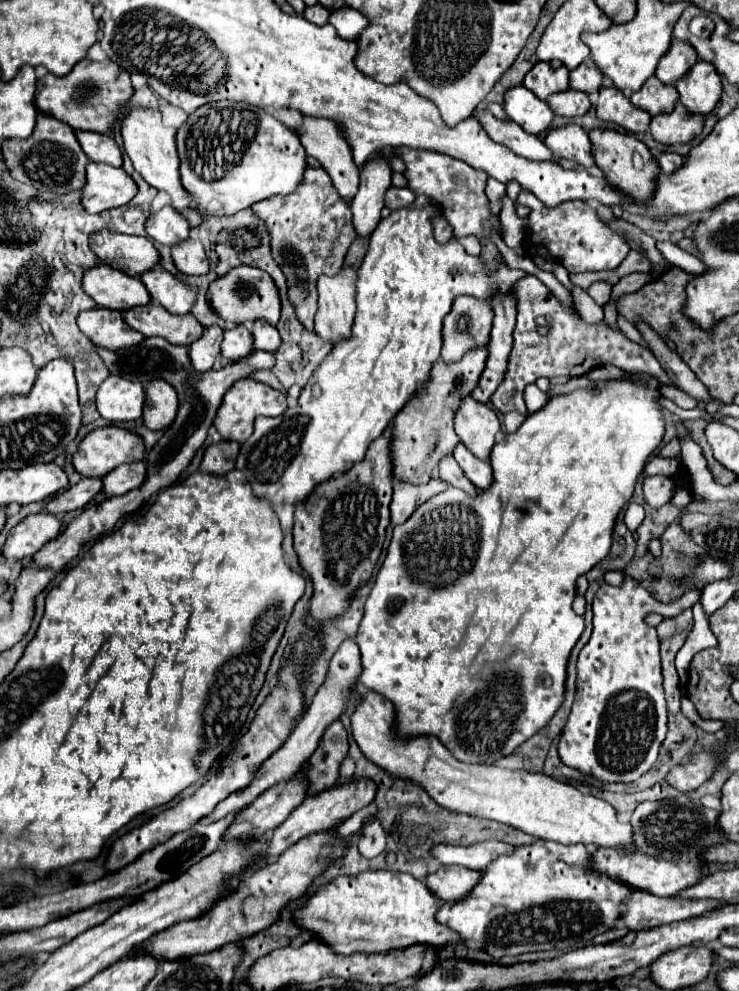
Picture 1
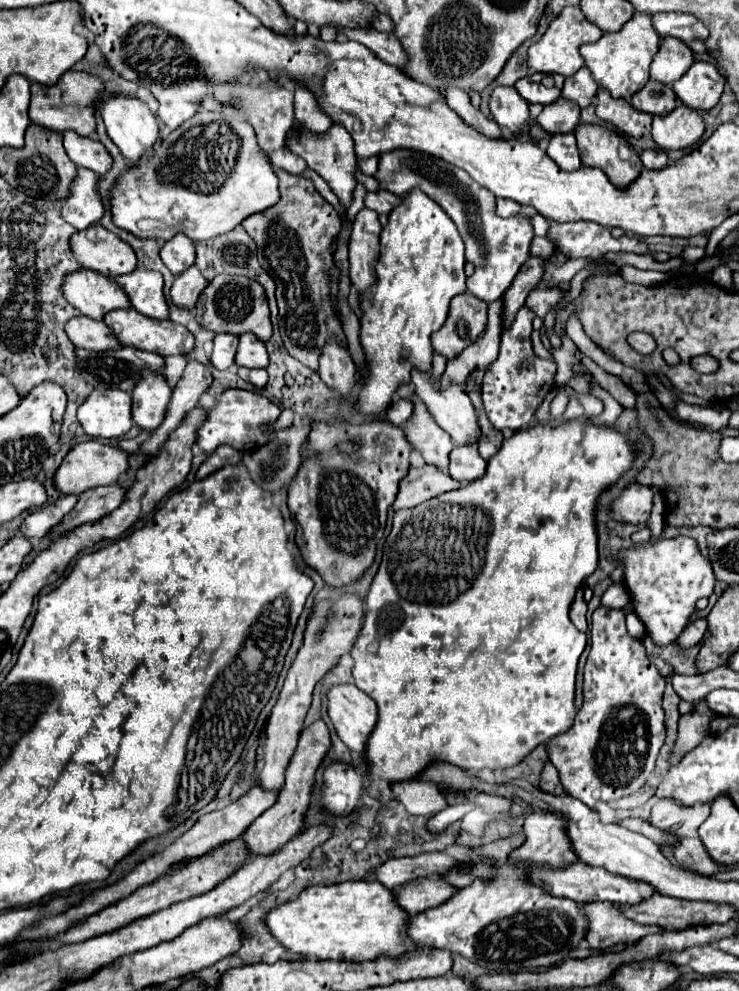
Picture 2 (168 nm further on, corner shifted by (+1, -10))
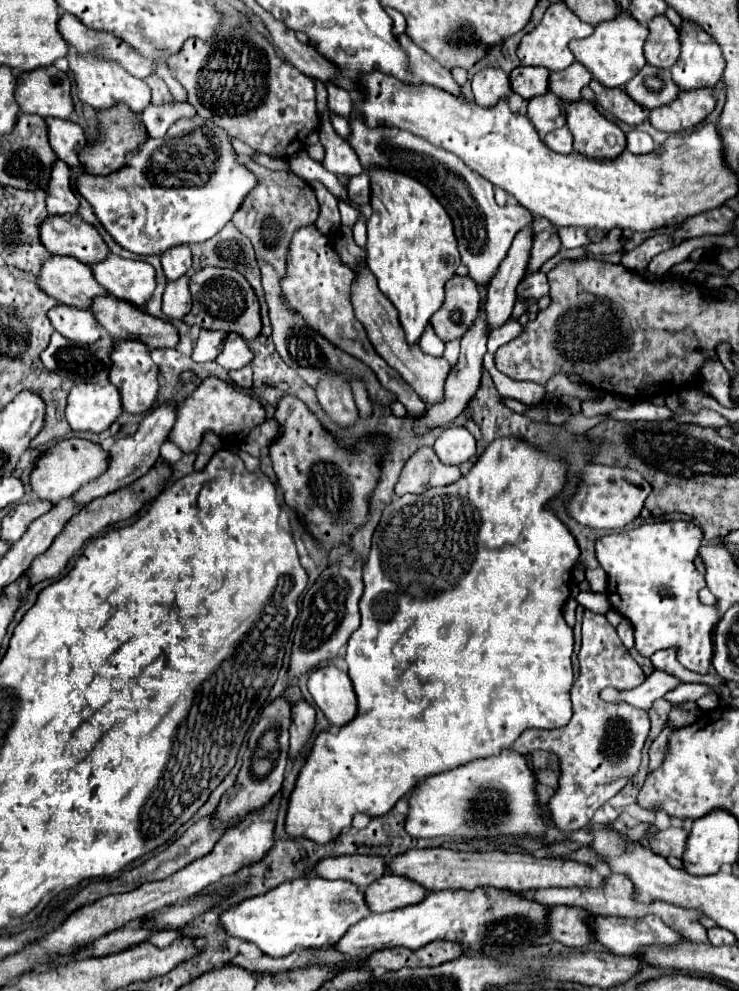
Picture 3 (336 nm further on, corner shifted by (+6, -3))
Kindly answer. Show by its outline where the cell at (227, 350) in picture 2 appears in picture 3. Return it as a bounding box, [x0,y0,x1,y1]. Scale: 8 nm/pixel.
[194,330,226,362]

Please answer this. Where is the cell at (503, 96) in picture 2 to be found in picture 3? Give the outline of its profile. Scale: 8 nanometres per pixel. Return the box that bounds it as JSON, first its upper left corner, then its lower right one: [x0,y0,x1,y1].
[472,68,512,108]

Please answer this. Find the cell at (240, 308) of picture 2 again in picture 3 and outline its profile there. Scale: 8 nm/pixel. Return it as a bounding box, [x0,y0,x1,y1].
[184,268,262,340]

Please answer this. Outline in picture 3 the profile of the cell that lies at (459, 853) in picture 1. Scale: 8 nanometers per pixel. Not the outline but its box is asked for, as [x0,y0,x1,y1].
[314,856,388,890]

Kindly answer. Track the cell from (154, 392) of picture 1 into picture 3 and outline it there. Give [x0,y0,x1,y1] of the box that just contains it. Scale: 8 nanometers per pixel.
[110,340,158,414]

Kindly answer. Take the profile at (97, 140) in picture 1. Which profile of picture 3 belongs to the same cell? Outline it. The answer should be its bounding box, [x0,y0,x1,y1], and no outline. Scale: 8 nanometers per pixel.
[46,118,88,168]

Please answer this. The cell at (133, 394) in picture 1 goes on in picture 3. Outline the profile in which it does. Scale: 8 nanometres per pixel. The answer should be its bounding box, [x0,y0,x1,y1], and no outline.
[66,384,122,432]

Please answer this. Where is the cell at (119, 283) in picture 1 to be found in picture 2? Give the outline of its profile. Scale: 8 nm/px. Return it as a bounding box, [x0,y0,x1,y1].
[61,269,129,319]

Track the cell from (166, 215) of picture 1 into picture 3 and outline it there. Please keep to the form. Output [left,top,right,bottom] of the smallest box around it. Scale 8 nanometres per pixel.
[162,244,192,280]

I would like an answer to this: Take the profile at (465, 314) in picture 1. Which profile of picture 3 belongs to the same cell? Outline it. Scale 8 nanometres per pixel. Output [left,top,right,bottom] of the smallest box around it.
[432,276,480,342]

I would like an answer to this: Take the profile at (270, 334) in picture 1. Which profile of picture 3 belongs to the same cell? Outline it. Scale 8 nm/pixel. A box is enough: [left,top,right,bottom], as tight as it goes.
[216,332,252,370]

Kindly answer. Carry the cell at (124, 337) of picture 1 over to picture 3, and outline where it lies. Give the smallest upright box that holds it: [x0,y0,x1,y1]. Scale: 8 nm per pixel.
[48,304,102,344]

